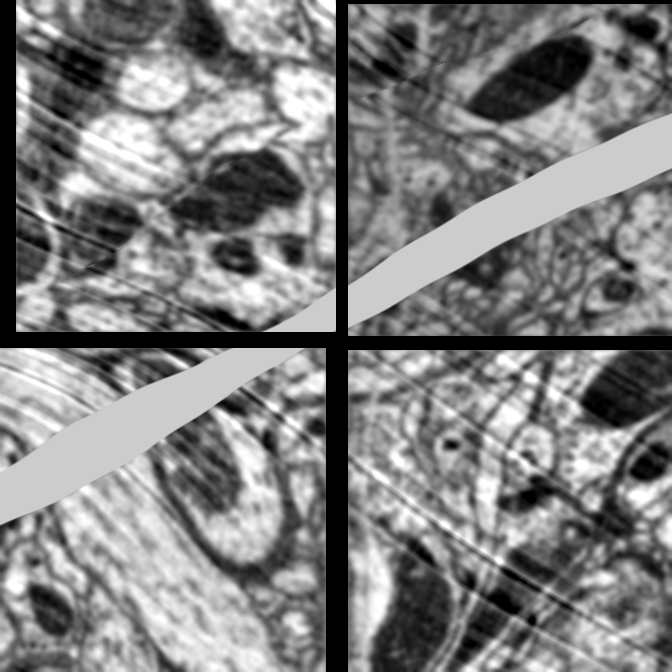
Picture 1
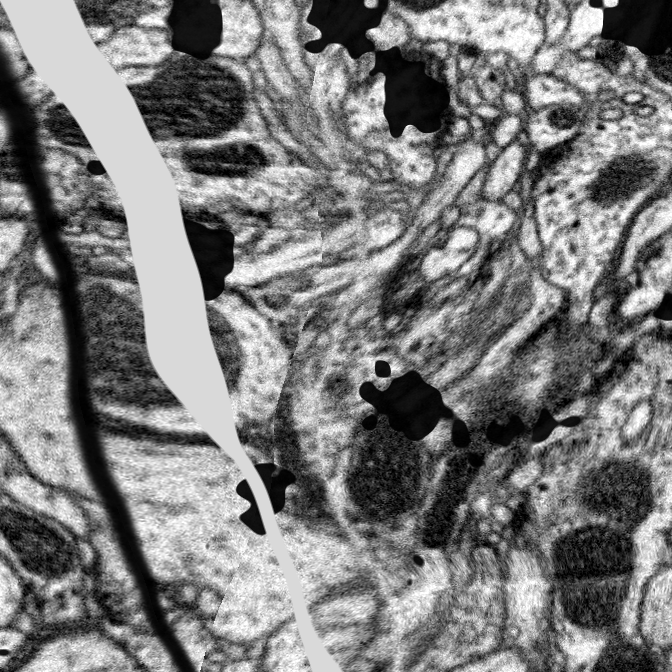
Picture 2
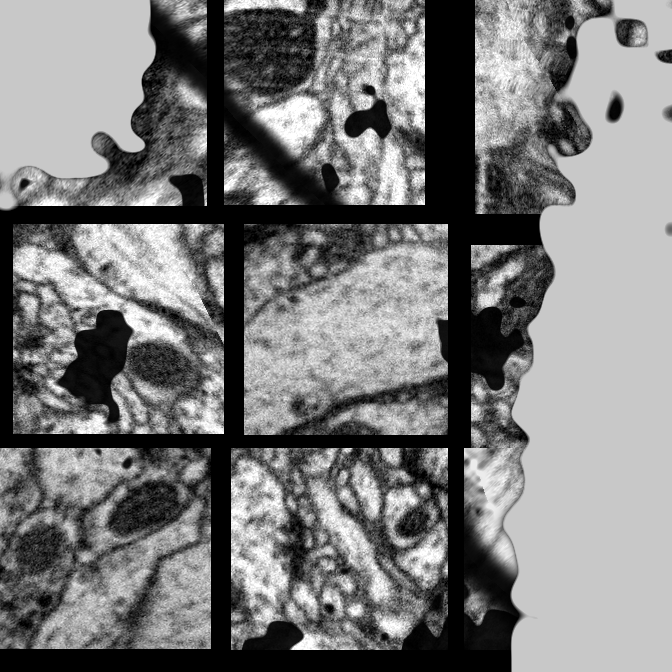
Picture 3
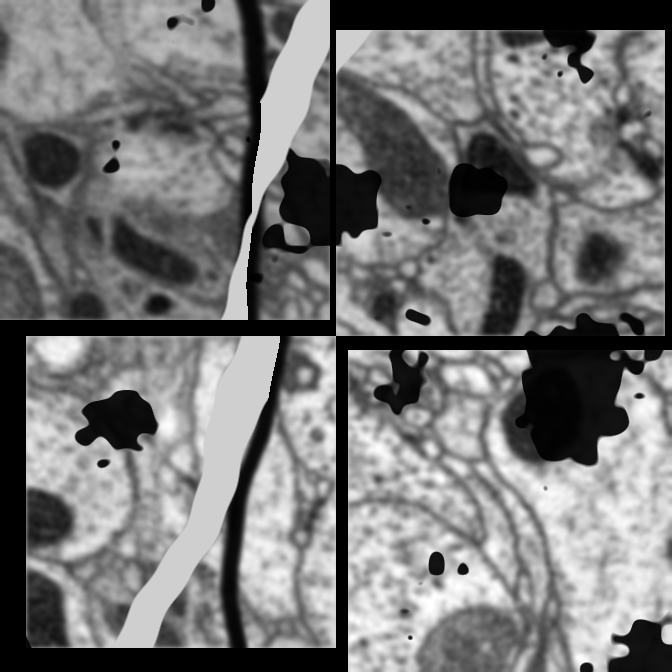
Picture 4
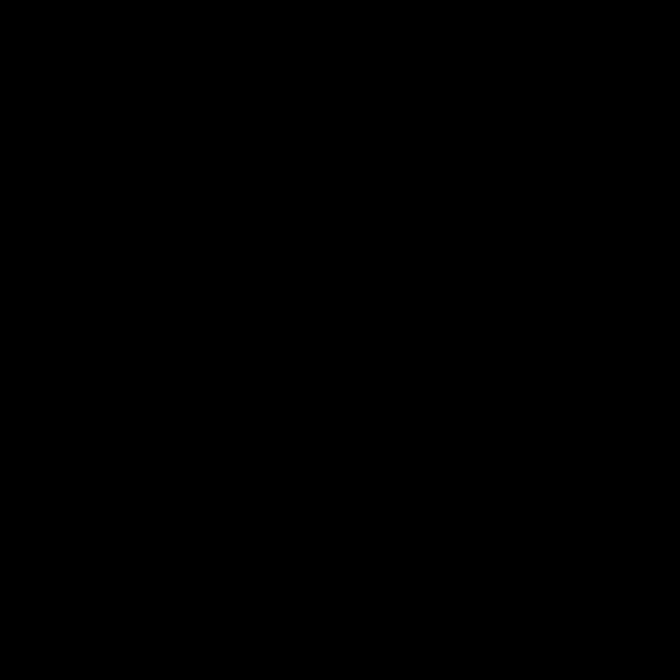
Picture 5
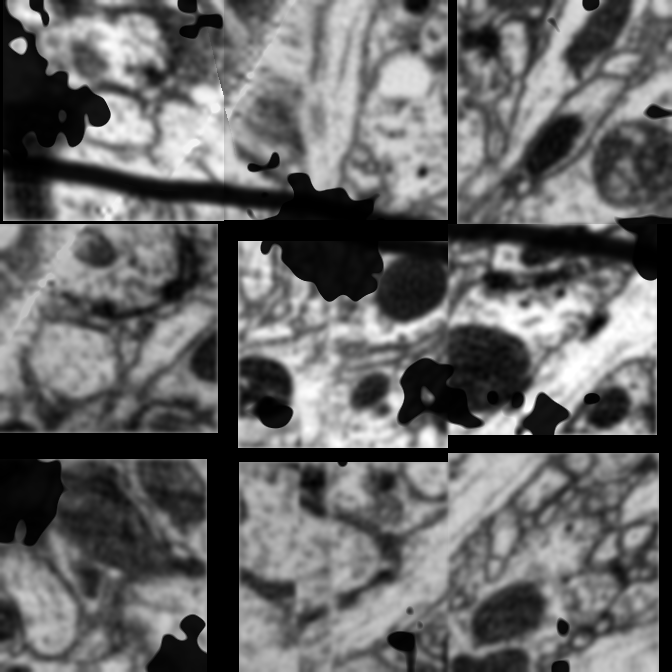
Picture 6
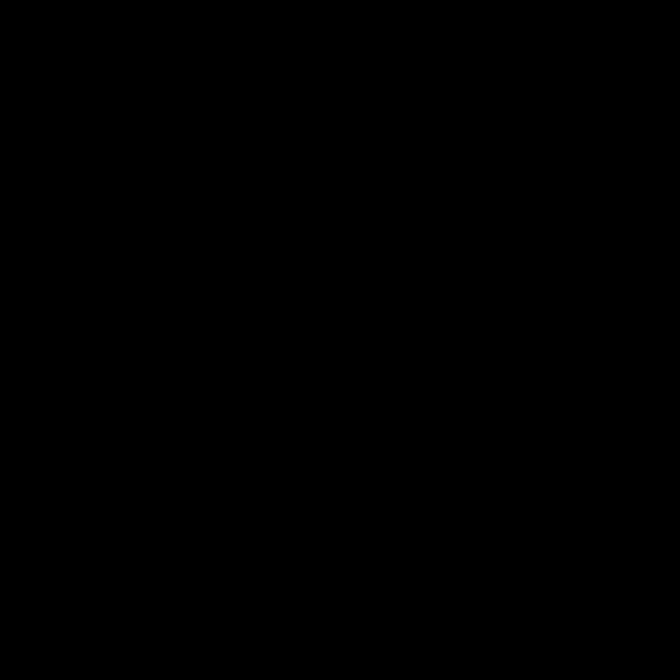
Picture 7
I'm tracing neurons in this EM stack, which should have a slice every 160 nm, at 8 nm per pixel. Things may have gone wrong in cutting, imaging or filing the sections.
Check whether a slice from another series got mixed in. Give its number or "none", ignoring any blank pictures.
4

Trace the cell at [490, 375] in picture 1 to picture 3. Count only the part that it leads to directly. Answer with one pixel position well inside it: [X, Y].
[366, 485]

